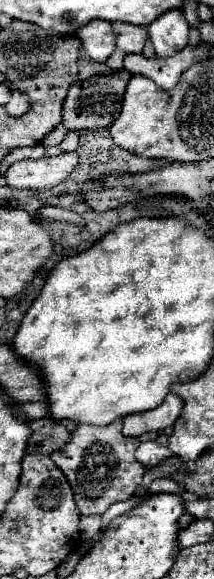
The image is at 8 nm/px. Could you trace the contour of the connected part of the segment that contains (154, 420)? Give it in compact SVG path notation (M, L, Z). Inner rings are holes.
M169 392L159 408L125 416L123 418L123 434L125 436L141 436L147 432L165 430L167 426L173 426L173 422L179 418L181 410L183 410L183 400Z

